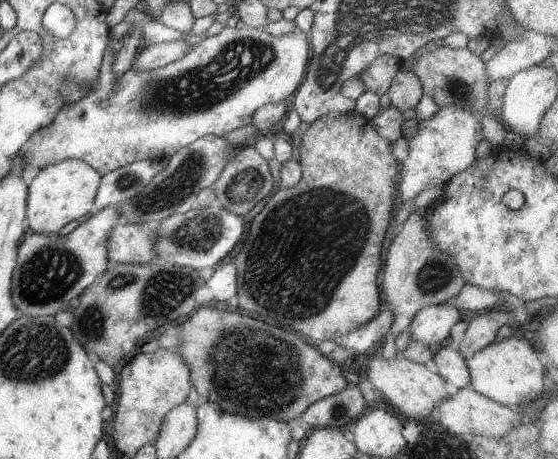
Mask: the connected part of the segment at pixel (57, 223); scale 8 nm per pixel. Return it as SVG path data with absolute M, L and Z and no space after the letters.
M67 159L54 165L43 167L28 186L26 198L27 229L35 233L60 234L74 225L77 220L83 220L94 208L94 198L97 194L102 174L79 159Z

